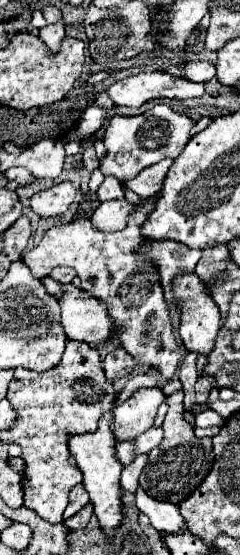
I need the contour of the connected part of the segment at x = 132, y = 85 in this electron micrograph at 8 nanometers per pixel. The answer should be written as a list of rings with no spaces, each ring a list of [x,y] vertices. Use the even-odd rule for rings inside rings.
[[[141,72],[137,76],[129,76],[125,80],[111,84],[107,94],[119,106],[139,108],[143,102],[153,98],[201,98],[205,94],[205,84],[175,78],[169,72]]]

